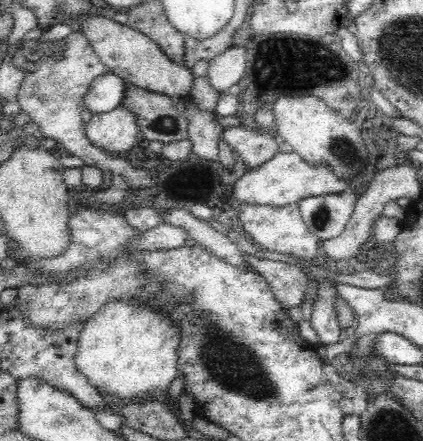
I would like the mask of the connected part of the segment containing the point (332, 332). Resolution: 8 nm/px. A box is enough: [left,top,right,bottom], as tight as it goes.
[310,280,344,346]

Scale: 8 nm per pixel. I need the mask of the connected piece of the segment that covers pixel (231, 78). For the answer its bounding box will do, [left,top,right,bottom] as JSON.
[208,47,246,93]

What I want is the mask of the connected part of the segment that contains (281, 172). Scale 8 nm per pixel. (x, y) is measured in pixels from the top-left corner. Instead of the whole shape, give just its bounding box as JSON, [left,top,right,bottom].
[234,152,350,206]

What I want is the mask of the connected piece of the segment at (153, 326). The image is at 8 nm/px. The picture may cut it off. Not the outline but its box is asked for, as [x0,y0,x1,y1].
[73,298,180,400]

